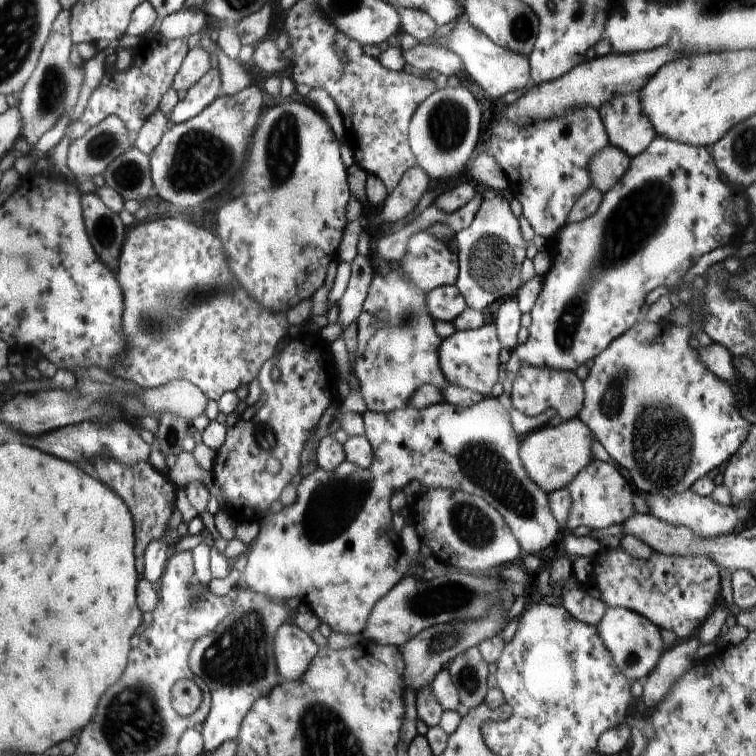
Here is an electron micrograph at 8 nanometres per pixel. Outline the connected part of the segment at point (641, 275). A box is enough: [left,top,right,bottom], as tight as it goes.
[499,136,733,436]

